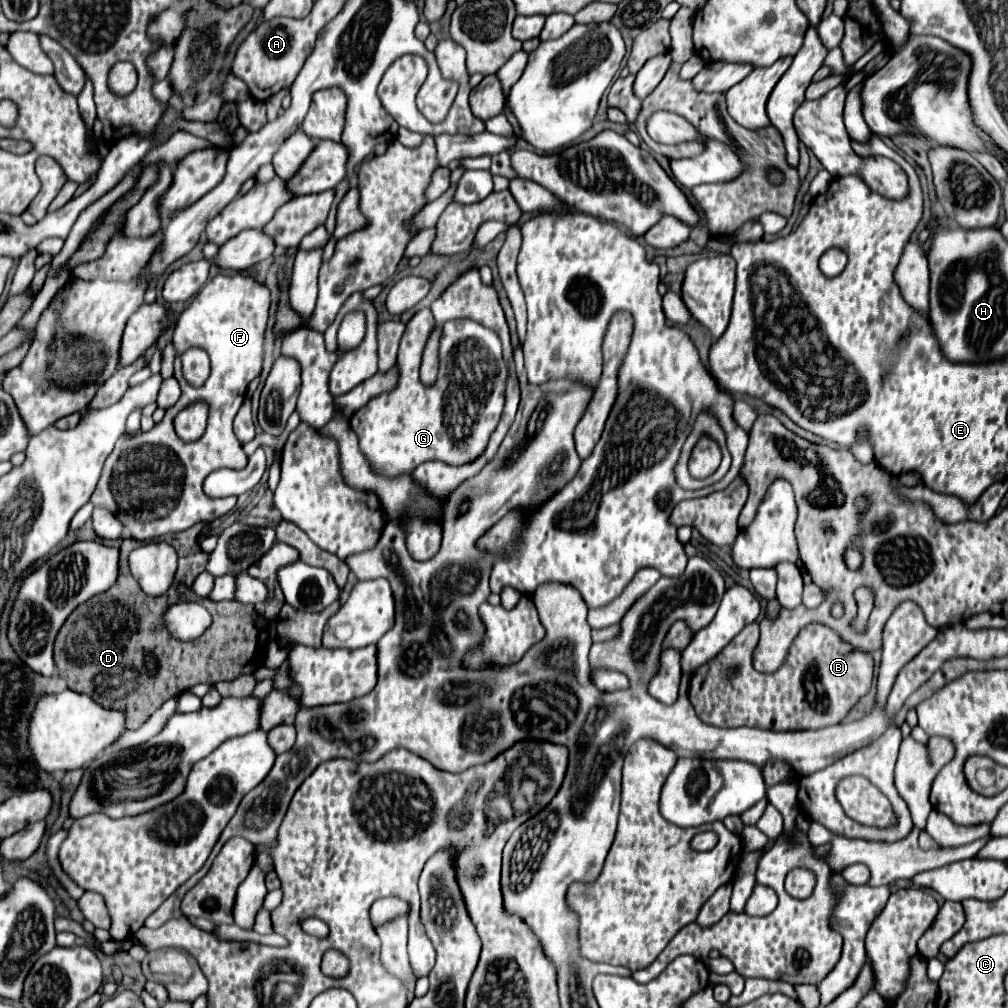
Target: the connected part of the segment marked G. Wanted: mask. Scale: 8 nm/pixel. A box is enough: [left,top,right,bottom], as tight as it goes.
[350,308,508,478]

